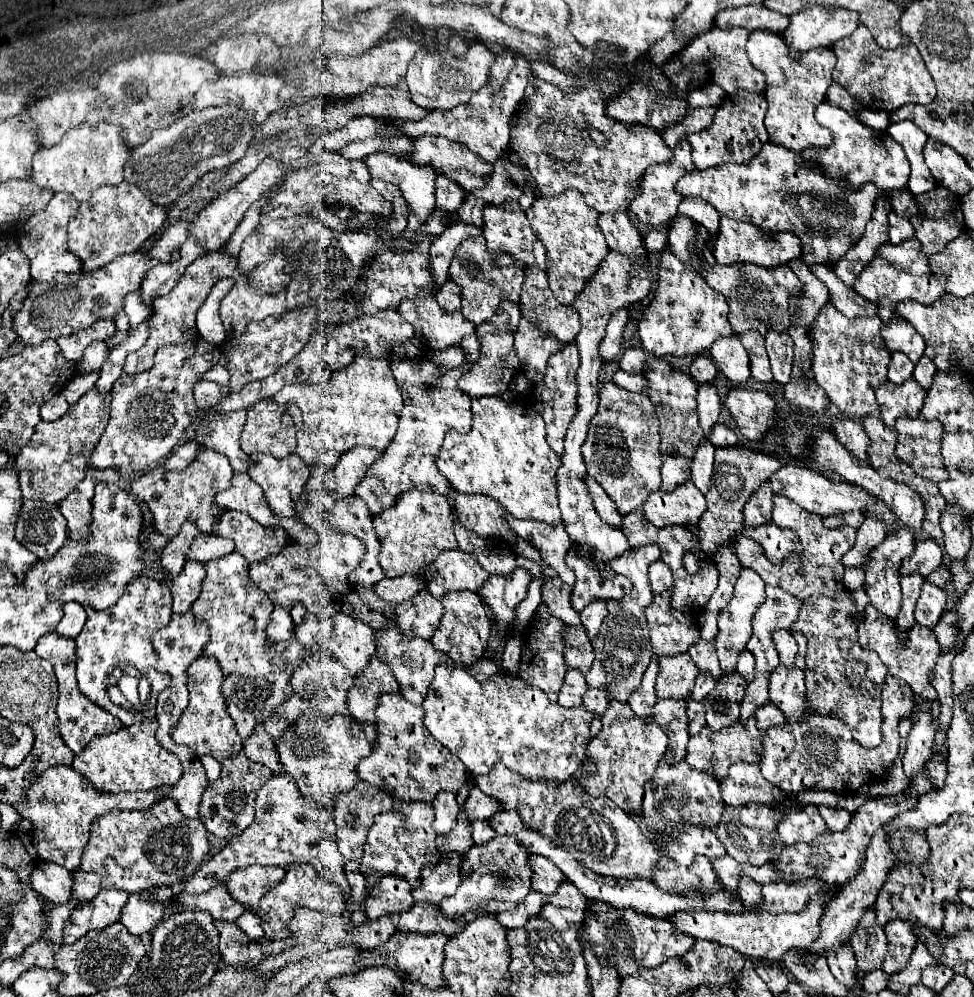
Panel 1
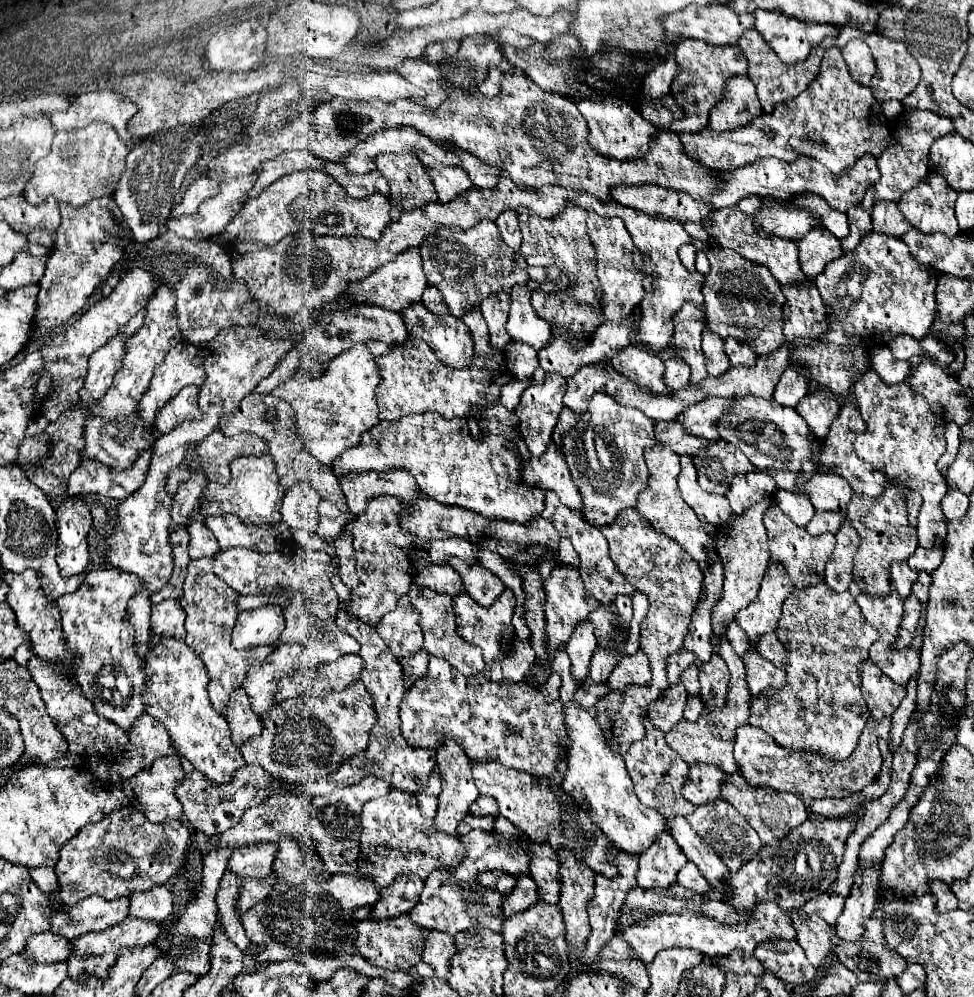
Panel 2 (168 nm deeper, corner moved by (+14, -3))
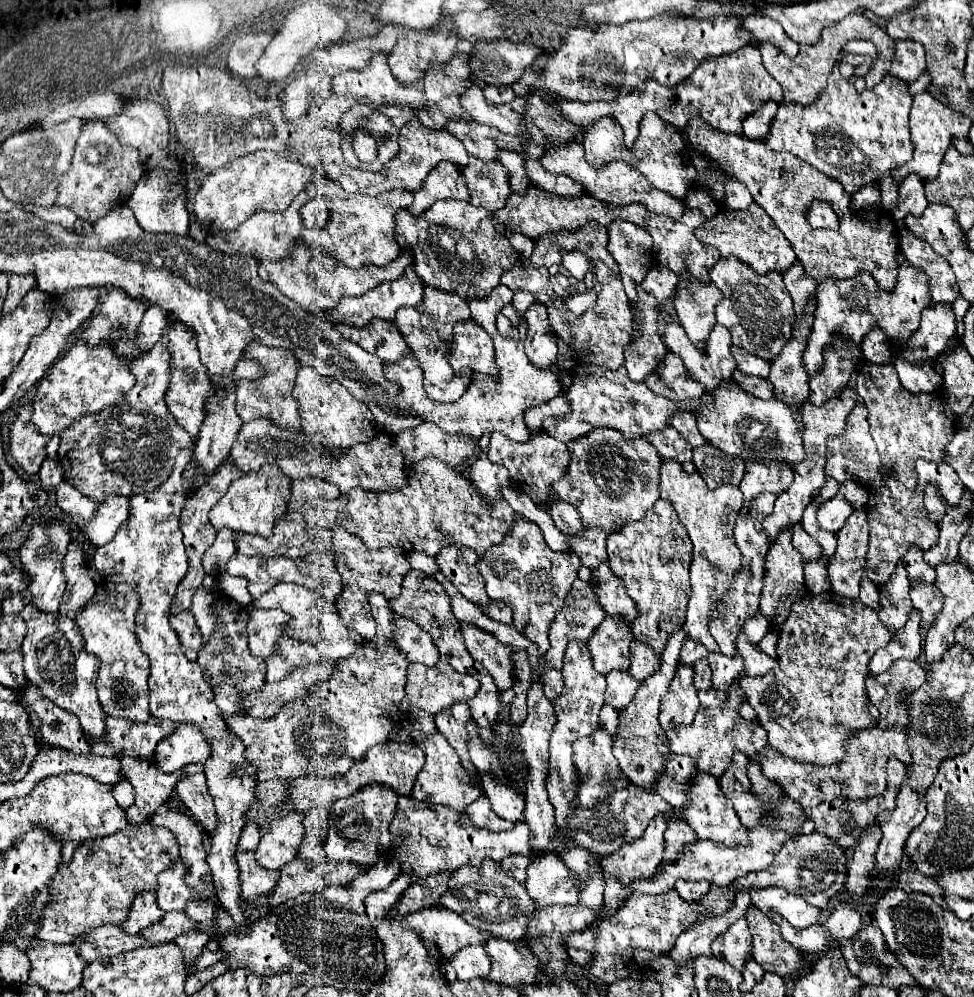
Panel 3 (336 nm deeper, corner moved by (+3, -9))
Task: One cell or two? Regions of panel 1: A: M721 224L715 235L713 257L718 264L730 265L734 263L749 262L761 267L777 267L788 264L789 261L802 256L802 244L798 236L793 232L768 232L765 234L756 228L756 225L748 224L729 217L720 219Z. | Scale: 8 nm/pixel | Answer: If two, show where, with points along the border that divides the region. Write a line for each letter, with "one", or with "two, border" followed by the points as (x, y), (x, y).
A: one

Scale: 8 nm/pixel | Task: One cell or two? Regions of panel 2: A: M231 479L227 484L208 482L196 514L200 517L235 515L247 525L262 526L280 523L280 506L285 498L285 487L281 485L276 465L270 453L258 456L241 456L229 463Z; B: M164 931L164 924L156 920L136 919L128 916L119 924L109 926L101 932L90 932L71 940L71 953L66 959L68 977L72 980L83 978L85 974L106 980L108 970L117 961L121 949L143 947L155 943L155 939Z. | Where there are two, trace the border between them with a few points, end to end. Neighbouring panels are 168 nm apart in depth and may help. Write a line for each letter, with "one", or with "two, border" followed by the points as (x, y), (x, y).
A: one
B: one

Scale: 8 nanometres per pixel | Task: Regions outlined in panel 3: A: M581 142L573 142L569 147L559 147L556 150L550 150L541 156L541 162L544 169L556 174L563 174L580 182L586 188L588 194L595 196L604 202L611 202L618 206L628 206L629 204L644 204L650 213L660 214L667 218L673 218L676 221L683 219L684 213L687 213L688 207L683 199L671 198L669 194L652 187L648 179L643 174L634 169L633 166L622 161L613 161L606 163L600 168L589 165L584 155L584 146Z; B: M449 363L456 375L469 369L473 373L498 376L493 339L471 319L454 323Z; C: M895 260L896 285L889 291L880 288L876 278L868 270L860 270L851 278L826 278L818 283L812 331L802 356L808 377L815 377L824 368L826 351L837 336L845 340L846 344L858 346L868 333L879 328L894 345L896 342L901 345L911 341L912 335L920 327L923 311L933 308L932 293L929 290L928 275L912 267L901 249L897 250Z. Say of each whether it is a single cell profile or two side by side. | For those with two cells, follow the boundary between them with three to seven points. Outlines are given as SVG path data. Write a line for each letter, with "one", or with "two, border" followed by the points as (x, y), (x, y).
A: one
B: one
C: one

